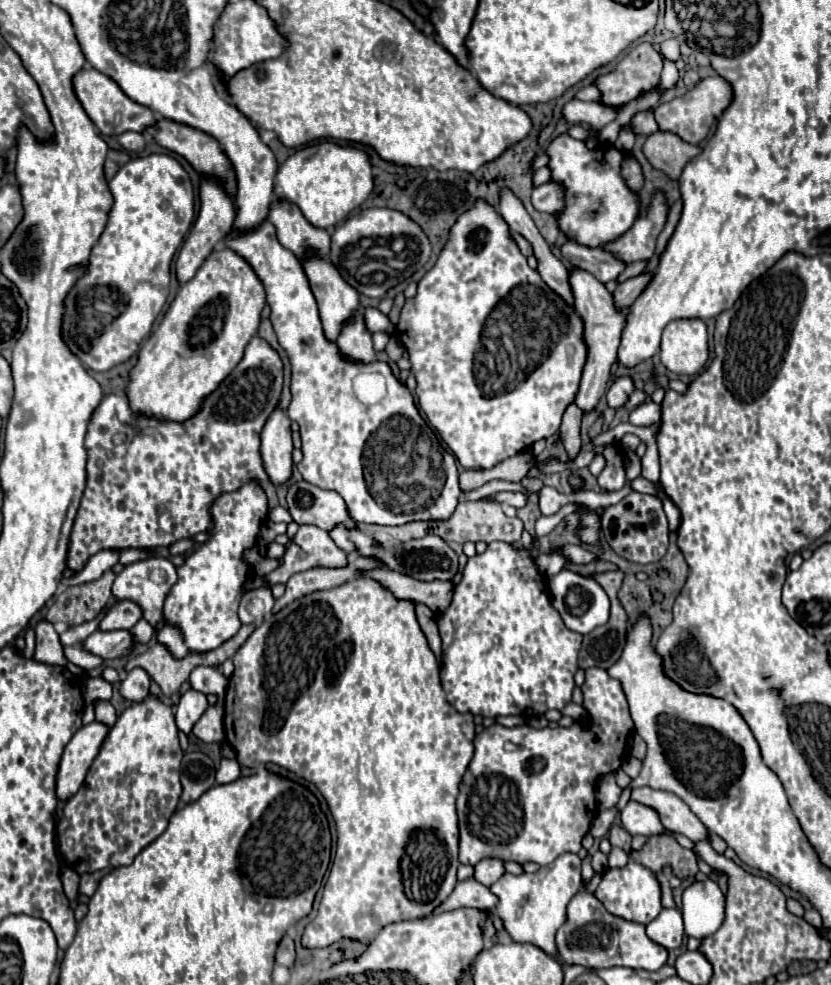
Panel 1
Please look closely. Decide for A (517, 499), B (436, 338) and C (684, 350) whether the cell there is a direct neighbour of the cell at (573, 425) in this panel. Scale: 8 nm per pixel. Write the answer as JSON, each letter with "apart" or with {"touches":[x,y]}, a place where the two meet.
{"A":"apart","B":{"touches":[563,414]},"C":"apart"}

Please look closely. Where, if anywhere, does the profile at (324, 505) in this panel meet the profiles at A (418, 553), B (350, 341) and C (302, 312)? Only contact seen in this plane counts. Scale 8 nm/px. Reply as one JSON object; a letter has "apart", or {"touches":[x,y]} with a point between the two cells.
{"A":{"touches":[336,525]},"B":"apart","C":{"touches":[332,490]}}

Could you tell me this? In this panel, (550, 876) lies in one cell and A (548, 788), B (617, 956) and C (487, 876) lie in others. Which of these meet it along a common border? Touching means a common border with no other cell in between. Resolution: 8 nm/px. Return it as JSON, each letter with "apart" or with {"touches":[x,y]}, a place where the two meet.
{"A":{"touches":[560,855]},"B":{"touches":[563,922]},"C":{"touches":[497,880]}}

